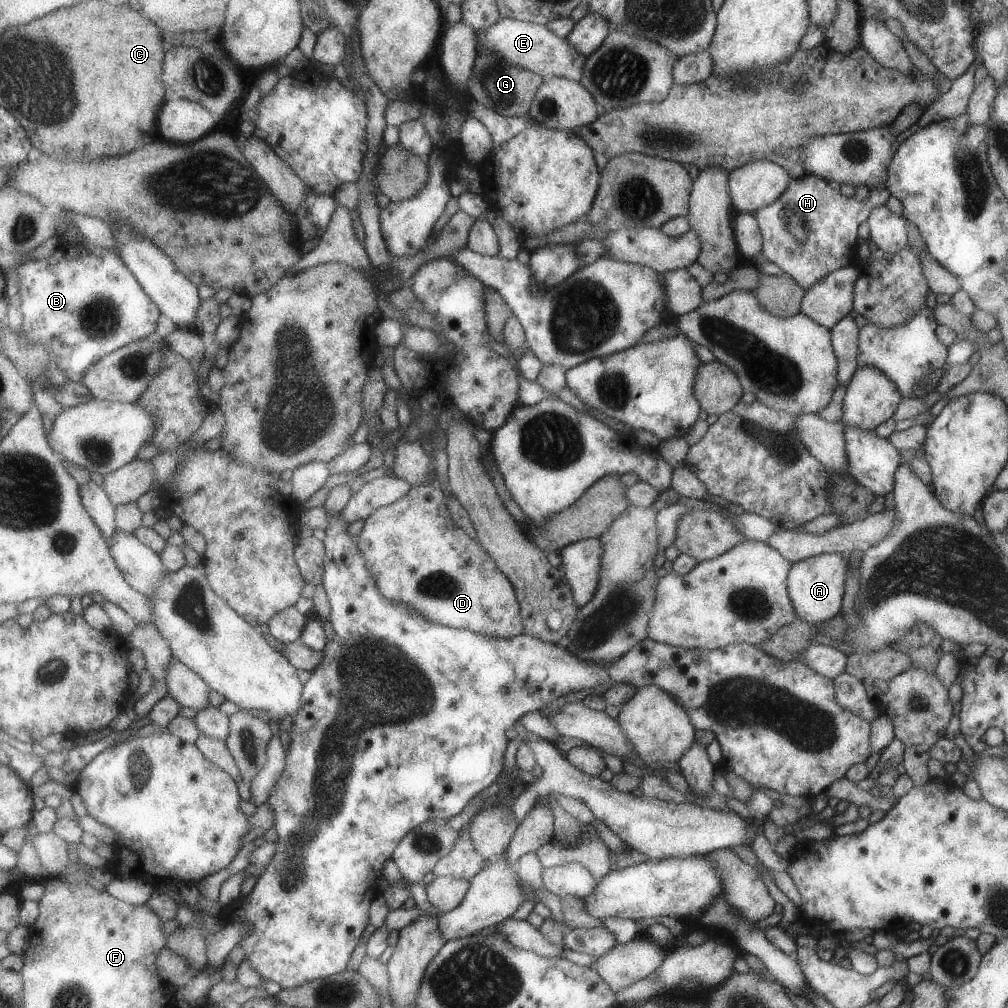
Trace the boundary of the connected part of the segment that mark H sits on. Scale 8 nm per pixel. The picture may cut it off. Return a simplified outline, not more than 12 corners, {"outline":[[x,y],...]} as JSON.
{"outline":[[818,176],[754,213],[762,253],[801,288],[856,263],[864,202]]}

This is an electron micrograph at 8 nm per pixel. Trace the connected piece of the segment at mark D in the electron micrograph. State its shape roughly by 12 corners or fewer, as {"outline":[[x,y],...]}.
{"outline":[[440,484],[359,536],[382,592],[432,622],[524,635],[516,586]]}

